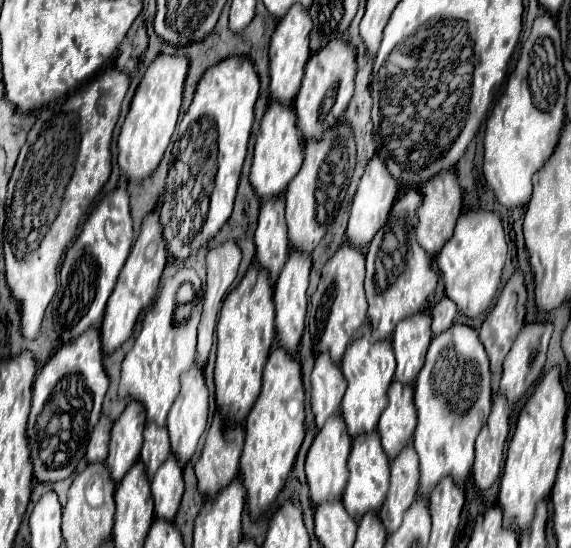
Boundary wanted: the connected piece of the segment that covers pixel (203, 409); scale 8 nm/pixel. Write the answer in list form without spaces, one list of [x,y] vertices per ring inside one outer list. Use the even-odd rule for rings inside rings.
[[[193,366],[187,374],[181,376],[181,392],[167,416],[171,448],[181,466],[185,466],[191,460],[191,456],[195,454],[197,442],[199,442],[201,434],[205,432],[205,428],[207,428],[207,386],[203,380],[203,372],[199,372],[199,368]]]

